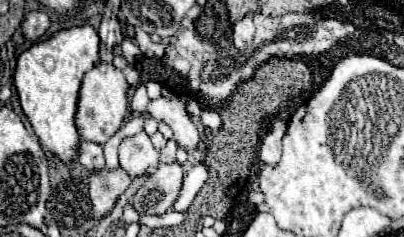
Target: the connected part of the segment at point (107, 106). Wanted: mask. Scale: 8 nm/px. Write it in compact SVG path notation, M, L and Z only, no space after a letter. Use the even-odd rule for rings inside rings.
M99 62L85 74L79 96L79 110L77 110L77 128L83 140L105 144L121 128L125 114L129 110L127 88L129 84L123 72L115 68L111 62Z

